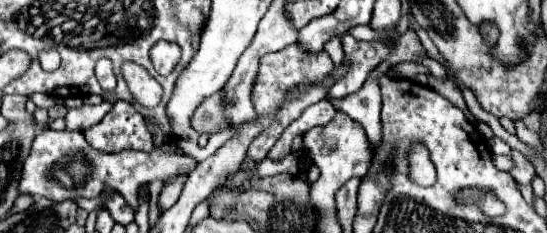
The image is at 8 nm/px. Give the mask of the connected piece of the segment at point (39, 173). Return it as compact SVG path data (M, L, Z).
M47 129L33 139L29 157L25 159L21 171L19 195L31 195L35 201L45 197L61 203L75 197L97 199L101 195L103 185L109 185L113 189L119 189L121 195L125 197L125 203L137 211L139 209L137 189L141 183L149 183L153 179L167 181L169 177L175 177L179 171L189 173L195 165L197 161L187 155L169 155L159 149L153 149L153 153L149 155L143 151L121 151L115 155L97 153L93 147L89 147L81 131Z

